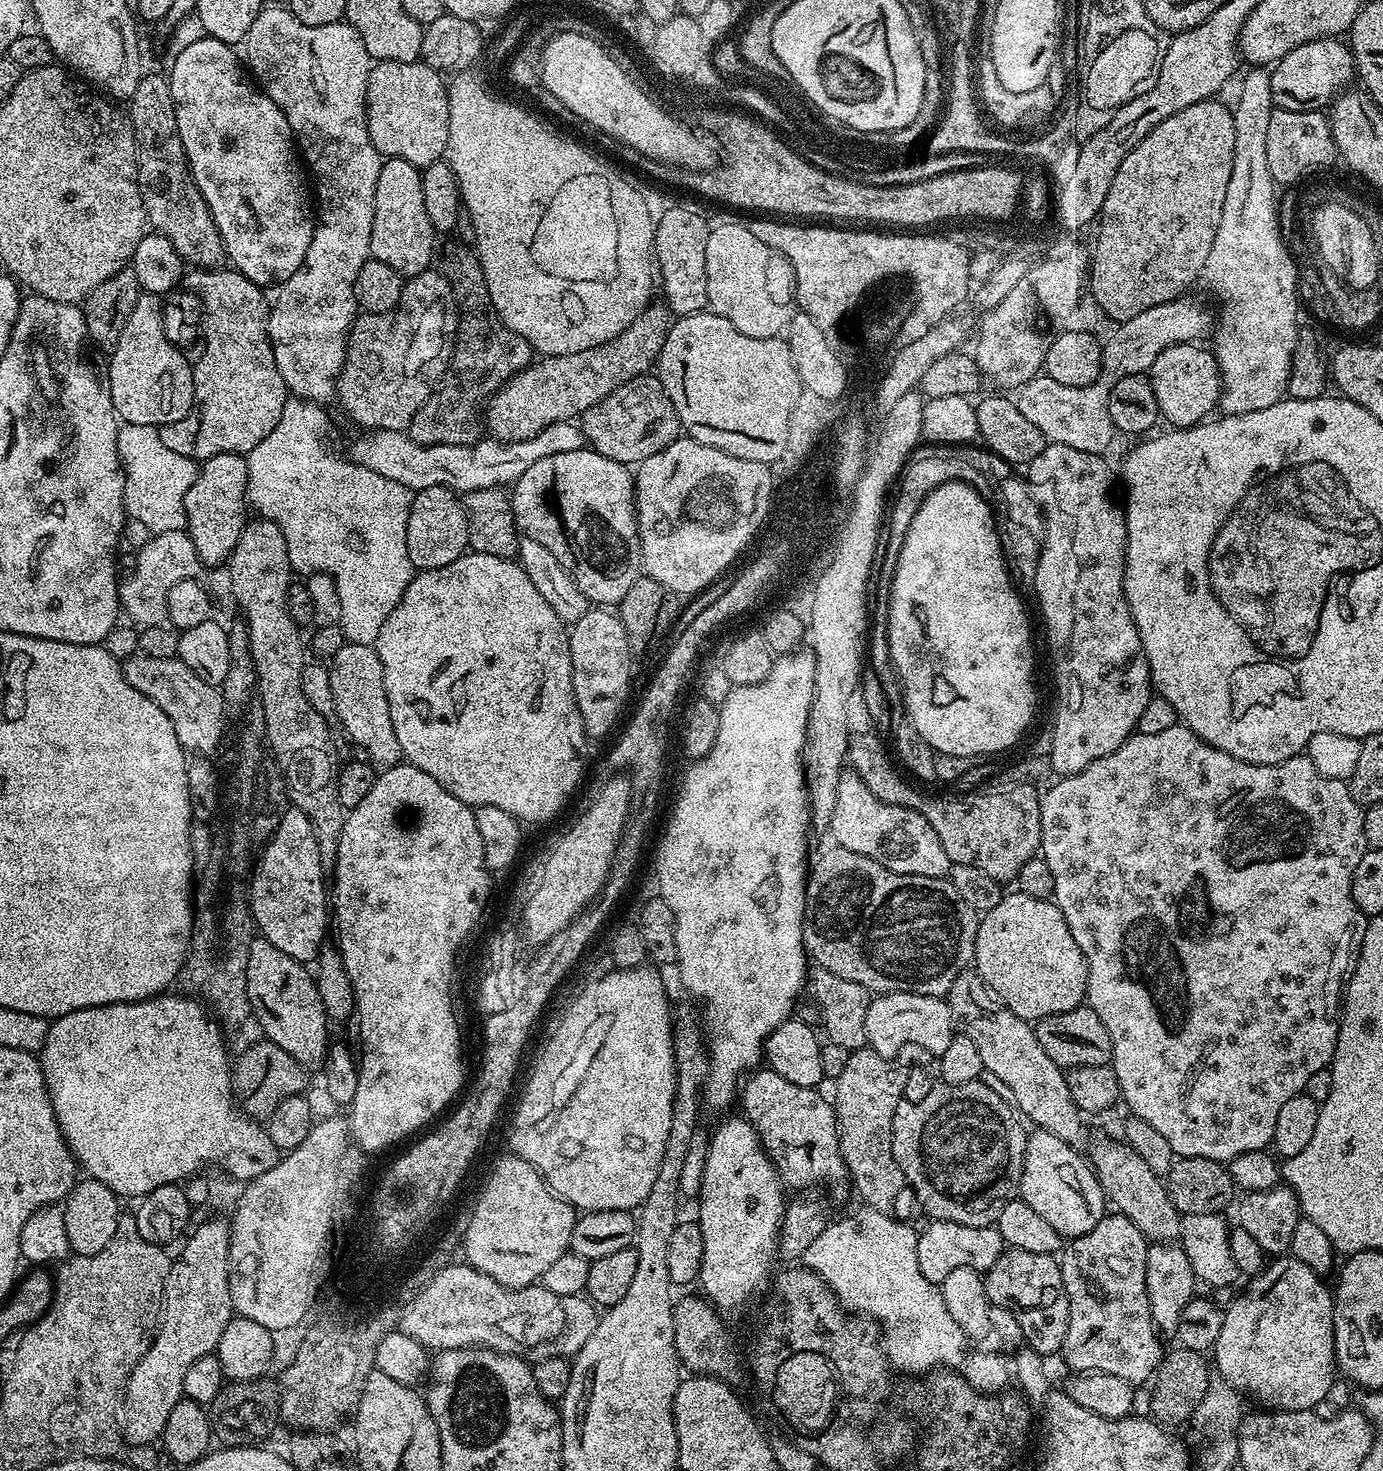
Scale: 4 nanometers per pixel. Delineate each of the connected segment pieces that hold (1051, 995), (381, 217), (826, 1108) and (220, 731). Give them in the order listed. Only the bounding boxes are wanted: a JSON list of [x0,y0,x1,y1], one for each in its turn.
[[974,890,1088,1022],[368,158,438,278],[738,1066,849,1189],[123,654,226,754]]

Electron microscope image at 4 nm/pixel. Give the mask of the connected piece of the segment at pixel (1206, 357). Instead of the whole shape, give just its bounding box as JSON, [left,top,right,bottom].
[1146,342,1220,428]

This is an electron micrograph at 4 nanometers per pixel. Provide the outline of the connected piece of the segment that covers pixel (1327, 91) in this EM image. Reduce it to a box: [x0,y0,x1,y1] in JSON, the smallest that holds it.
[1270,38,1354,112]

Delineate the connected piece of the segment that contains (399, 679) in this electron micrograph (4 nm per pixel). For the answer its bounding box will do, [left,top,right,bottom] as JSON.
[375,551,590,824]

